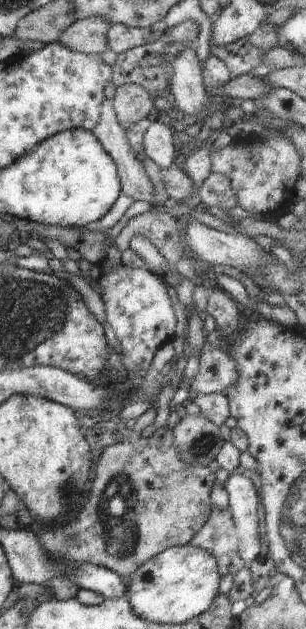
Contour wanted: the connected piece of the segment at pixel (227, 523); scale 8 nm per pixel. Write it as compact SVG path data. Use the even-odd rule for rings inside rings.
M213 506L207 521L201 525L189 544L208 551L214 556L221 577L223 575L234 576L247 566L240 556L236 525L228 507L220 510Z

